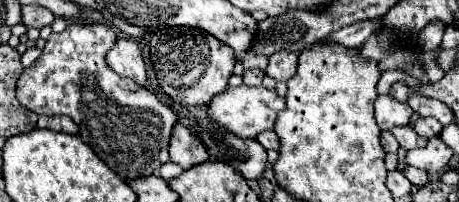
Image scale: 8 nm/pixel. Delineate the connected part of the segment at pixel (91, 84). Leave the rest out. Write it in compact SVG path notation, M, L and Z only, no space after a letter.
M69 23L63 33L51 33L41 57L21 73L17 81L19 103L37 115L67 115L79 127L79 137L87 143L93 153L123 181L147 177L157 173L157 169L169 161L167 149L171 133L179 115L163 105L149 89L137 85L129 77L121 77L109 69L105 63L105 53L113 45L115 33L103 23Z

